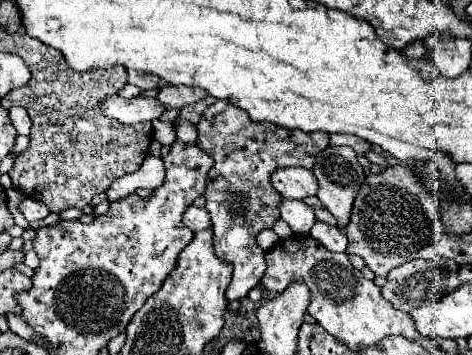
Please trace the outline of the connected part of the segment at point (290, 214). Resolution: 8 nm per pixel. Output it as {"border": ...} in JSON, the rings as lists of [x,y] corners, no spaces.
{"border":[[[288,198],[280,202],[280,218],[288,222],[294,234],[308,234],[316,222],[312,208],[308,208],[302,200],[288,200]]]}

